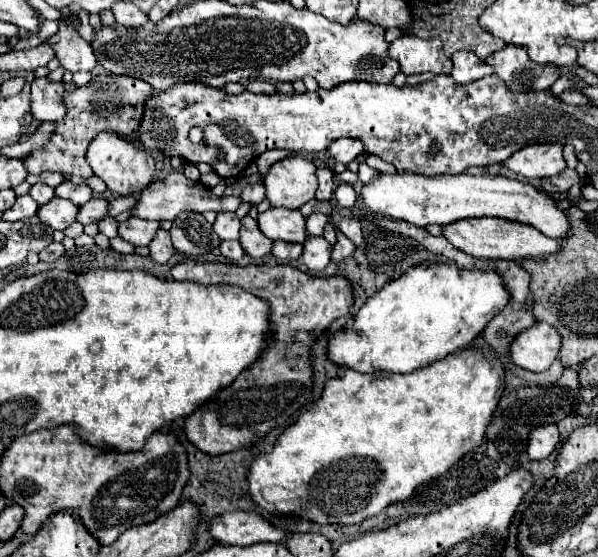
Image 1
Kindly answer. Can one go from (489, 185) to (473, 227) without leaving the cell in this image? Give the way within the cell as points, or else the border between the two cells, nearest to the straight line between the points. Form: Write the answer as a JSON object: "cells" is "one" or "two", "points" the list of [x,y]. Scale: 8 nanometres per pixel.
{"cells":"two","points":[[442,225],[468,218],[498,217],[521,222],[522,224],[529,224],[542,232],[542,234],[554,239]]}

